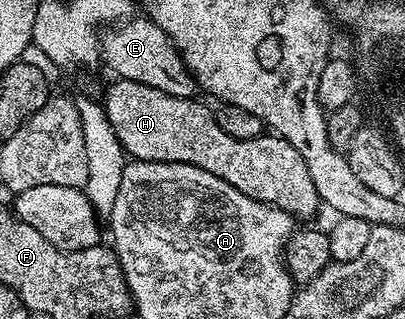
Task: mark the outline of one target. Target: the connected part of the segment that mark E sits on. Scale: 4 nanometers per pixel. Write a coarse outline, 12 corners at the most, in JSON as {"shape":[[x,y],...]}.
{"shape":[[147,16],[103,35],[116,78],[190,98],[196,80]]}

